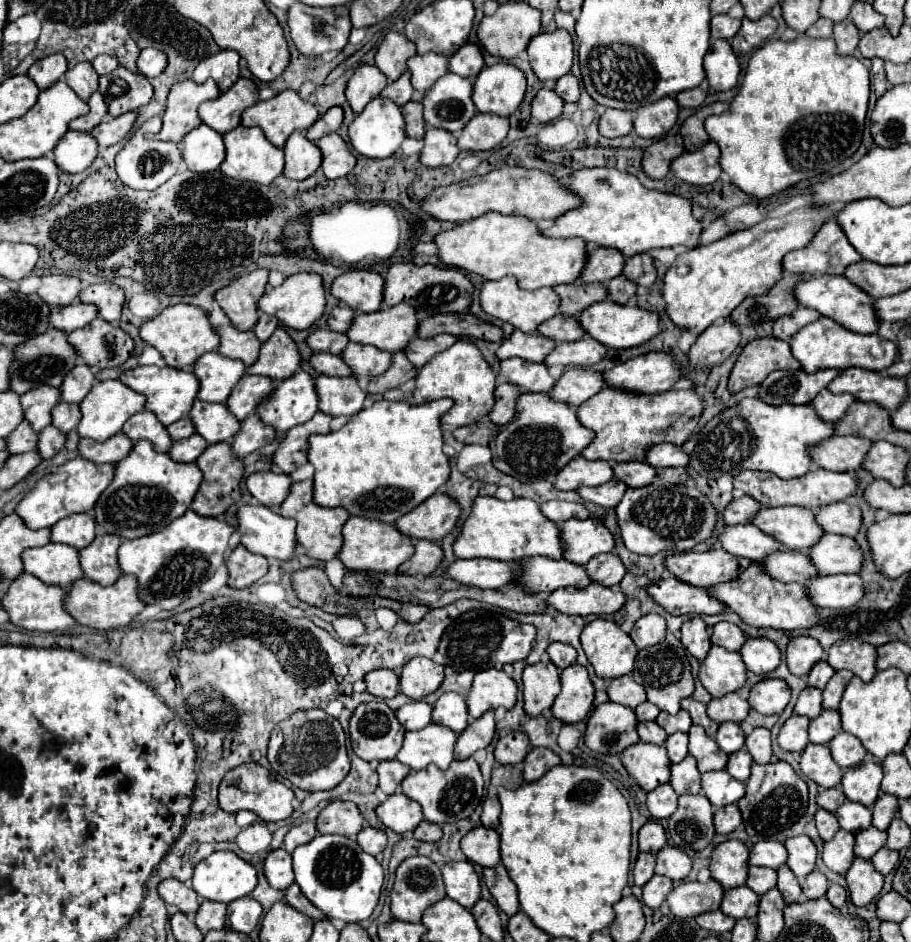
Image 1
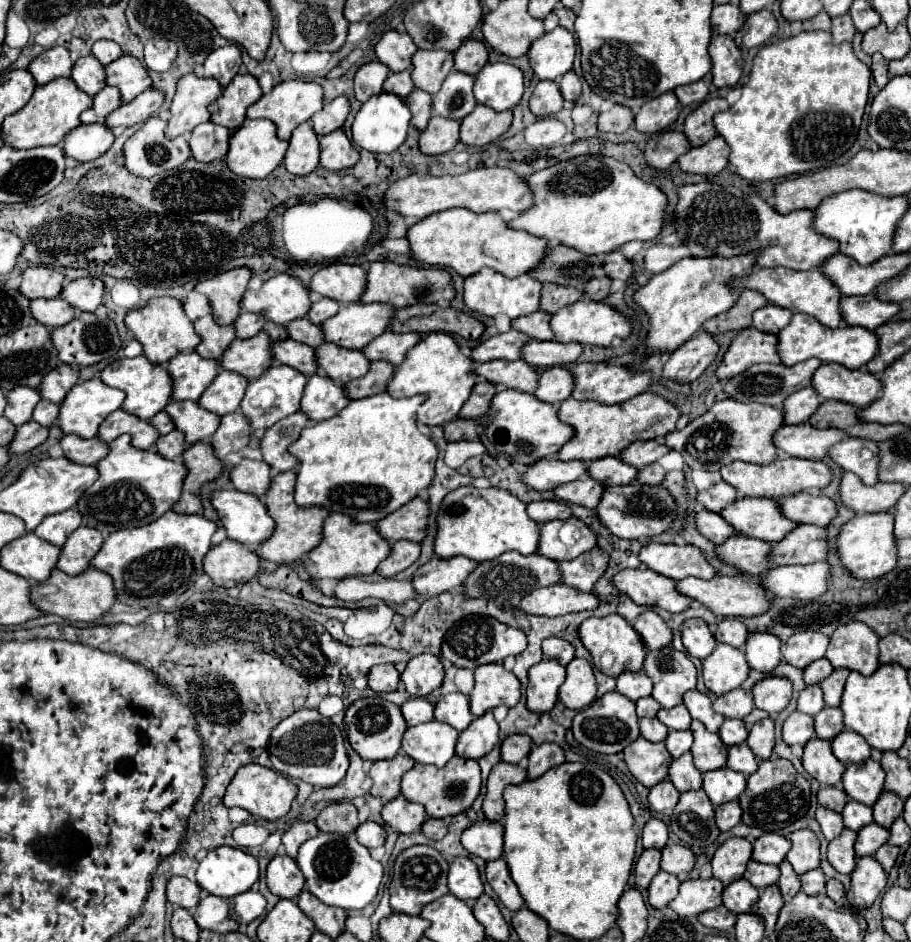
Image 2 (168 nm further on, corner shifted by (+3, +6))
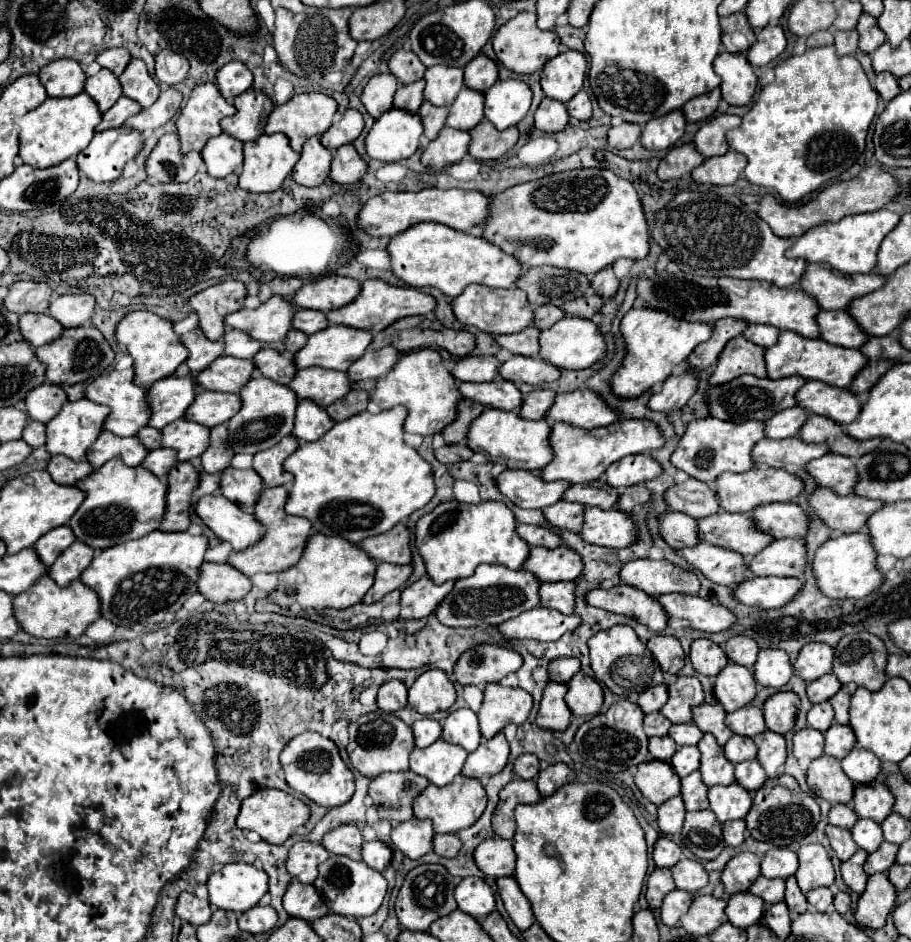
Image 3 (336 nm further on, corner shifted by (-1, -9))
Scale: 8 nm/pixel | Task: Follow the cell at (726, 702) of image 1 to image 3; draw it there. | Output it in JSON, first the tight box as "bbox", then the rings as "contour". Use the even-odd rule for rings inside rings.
{"bbox":[725,705,765,737],"contour":[[[747,705],[739,711],[733,711],[725,717],[727,727],[743,737],[755,737],[765,731],[765,721],[763,721],[763,711],[759,707]]]}

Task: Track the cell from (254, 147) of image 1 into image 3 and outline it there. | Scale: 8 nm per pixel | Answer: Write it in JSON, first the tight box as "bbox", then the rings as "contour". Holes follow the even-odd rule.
{"bbox":[239,133,299,193],"contour":[[[283,133],[261,135],[259,139],[245,143],[239,187],[251,193],[277,191],[297,159],[299,155],[289,147],[289,139]]]}

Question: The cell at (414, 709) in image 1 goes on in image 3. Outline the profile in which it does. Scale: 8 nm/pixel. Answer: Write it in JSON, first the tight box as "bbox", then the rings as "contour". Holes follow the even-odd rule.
{"bbox":[413,719,441,747],"contour":[[[421,719],[413,723],[413,733],[417,747],[429,747],[441,737],[441,725],[433,719]]]}

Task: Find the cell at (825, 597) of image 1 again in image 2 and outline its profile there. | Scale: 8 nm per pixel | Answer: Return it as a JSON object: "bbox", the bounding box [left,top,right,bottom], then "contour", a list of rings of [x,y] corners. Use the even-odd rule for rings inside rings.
{"bbox":[759,562,829,600],"contour":[[[825,562],[807,566],[773,566],[759,578],[763,588],[777,598],[813,600],[827,590],[829,566]]]}

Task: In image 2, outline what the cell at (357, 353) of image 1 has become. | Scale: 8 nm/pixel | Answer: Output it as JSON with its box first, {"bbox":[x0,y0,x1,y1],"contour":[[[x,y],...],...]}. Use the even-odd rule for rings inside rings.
{"bbox":[315,344,369,384],"contour":[[[321,344],[315,348],[315,360],[319,366],[319,372],[323,372],[327,378],[331,378],[335,384],[347,384],[349,378],[361,378],[369,370],[369,360],[359,350],[347,350],[335,344]]]}

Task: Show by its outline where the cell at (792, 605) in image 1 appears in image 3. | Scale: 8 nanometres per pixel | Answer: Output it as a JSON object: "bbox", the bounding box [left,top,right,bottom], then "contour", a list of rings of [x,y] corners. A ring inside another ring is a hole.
{"bbox":[657,593,737,633],"contour":[[[671,593],[671,595],[659,595],[657,599],[667,609],[669,617],[687,619],[693,629],[699,629],[705,633],[725,631],[737,621],[731,609],[713,601],[707,601],[699,595]]]}

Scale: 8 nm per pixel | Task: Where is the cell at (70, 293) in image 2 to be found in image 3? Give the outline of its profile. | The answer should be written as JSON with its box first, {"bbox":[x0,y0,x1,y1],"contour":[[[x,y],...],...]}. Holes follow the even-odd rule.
{"bbox":[49,293,97,327],"contour":[[[75,293],[75,295],[59,295],[53,299],[49,307],[49,315],[59,319],[65,327],[79,327],[93,319],[97,301],[89,293]]]}

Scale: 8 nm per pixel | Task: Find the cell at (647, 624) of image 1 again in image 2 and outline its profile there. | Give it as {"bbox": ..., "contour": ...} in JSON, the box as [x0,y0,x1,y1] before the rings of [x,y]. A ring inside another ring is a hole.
{"bbox":[633,610,673,650],"contour":[[[653,610],[643,612],[643,614],[637,618],[637,622],[635,622],[633,628],[635,628],[637,634],[643,638],[645,646],[647,646],[649,650],[665,648],[665,646],[669,646],[671,640],[673,640],[671,628],[669,628],[669,626],[665,624],[665,620],[663,620],[657,612],[653,612]]]}

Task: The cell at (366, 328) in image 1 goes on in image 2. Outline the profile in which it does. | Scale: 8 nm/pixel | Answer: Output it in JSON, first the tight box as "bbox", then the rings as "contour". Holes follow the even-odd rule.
{"bbox":[319,304,393,350],"contour":[[[347,304],[341,306],[337,316],[319,324],[323,328],[325,342],[333,342],[341,348],[361,350],[373,338],[389,328],[393,310],[387,304]]]}

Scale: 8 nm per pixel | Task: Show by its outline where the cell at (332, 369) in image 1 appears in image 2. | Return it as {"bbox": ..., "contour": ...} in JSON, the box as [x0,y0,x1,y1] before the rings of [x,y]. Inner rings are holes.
{"bbox":[271,338,319,378],"contour":[[[291,338],[271,342],[271,354],[273,354],[275,362],[291,366],[291,368],[299,370],[301,374],[305,374],[307,378],[311,378],[319,370],[315,364],[315,350],[307,344],[295,342]]]}

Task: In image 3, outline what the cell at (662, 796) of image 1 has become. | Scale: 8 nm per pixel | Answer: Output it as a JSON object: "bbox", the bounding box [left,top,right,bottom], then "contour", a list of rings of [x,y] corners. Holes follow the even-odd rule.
{"bbox":[657,797,685,835],"contour":[[[671,797],[669,801],[665,801],[663,805],[659,805],[659,817],[657,817],[657,823],[659,823],[659,829],[667,835],[671,833],[679,833],[681,827],[683,827],[683,817],[685,817],[685,805],[681,801],[681,797]]]}

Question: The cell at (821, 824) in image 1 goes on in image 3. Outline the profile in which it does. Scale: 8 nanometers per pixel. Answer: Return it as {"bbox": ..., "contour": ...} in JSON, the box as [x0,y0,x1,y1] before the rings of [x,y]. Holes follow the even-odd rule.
{"bbox":[827,825,857,861],"contour":[[[827,825],[827,837],[829,837],[829,843],[831,843],[833,851],[837,853],[837,857],[841,861],[847,861],[857,851],[855,841],[851,839],[851,833],[847,829],[843,829],[843,827]]]}

